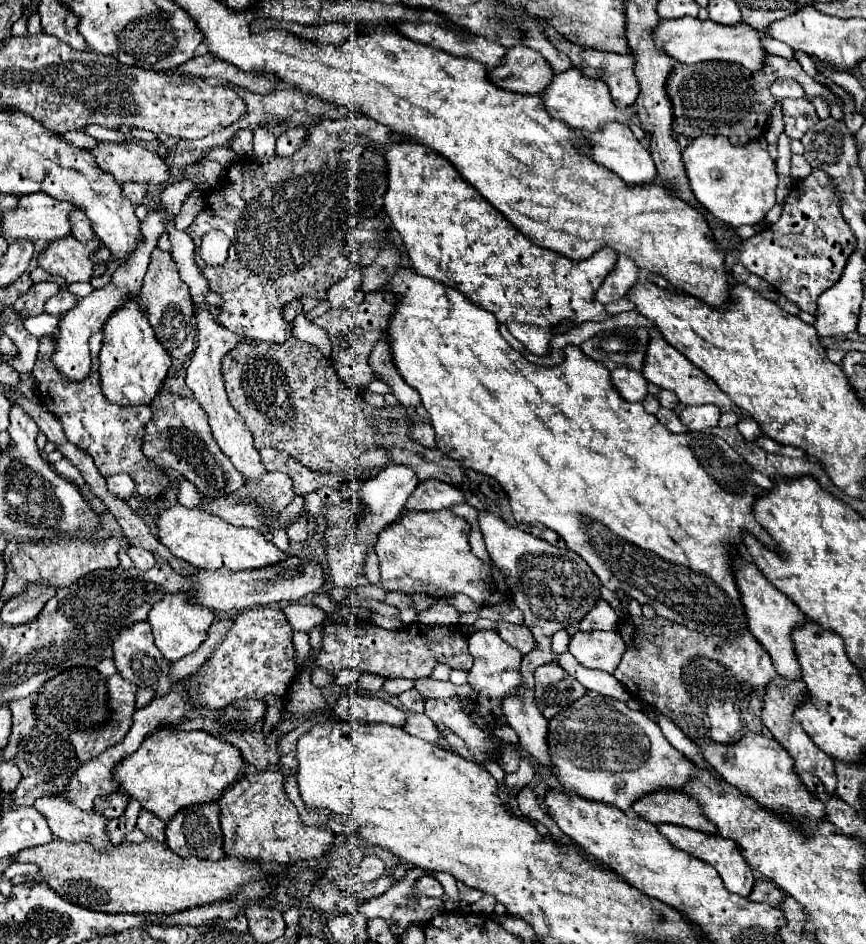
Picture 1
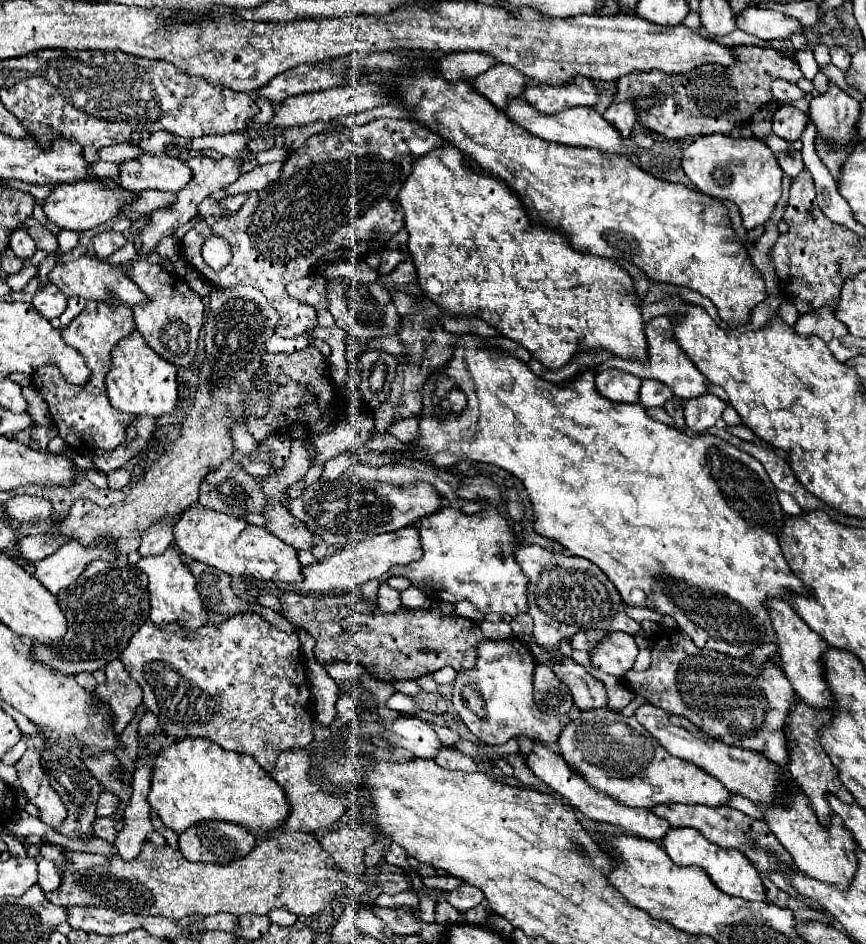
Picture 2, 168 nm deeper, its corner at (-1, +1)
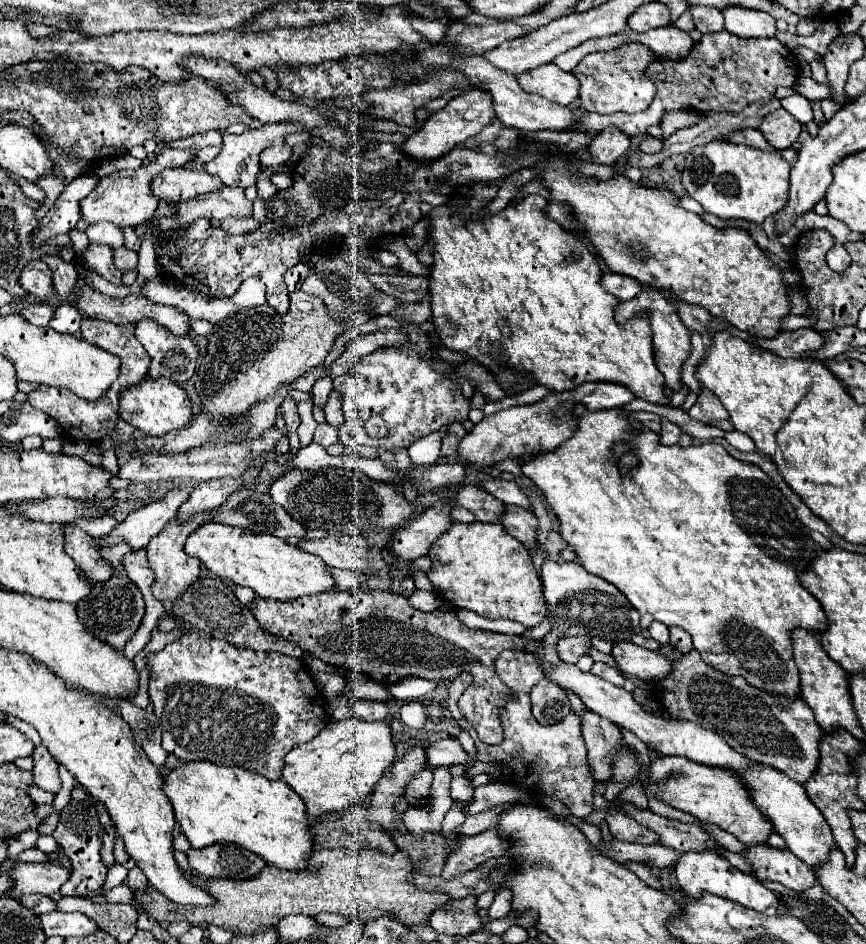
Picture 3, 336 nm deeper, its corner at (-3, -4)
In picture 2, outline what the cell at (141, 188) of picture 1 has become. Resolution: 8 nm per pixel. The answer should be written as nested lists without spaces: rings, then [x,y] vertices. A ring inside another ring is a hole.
[[[141,191],[135,199],[135,203],[129,207],[127,219],[135,223],[141,215],[149,217],[151,213],[171,207],[175,203],[175,193],[161,193],[161,191]]]

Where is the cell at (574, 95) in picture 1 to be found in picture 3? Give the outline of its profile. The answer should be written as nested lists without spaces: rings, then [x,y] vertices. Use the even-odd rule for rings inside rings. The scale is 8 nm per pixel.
[[[557,64],[539,66],[527,74],[517,76],[517,80],[525,92],[537,94],[555,104],[569,106],[579,96],[579,80],[575,80],[571,72],[561,70]]]

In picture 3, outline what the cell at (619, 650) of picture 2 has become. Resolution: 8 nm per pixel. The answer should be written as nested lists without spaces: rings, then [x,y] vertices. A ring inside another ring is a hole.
[[[617,642],[613,646],[611,656],[615,658],[623,674],[633,674],[639,676],[641,680],[659,680],[665,678],[667,672],[671,670],[669,658],[661,656],[659,652],[635,646],[633,642]]]

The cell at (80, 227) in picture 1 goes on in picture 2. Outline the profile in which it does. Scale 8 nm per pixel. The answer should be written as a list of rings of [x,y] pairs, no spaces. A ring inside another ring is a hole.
[[[103,231],[103,233],[95,235],[95,237],[91,239],[91,243],[93,243],[95,253],[97,253],[99,257],[103,257],[103,259],[105,259],[105,257],[109,257],[111,253],[115,253],[117,249],[125,247],[125,245],[127,245],[127,239],[125,239],[121,233]]]

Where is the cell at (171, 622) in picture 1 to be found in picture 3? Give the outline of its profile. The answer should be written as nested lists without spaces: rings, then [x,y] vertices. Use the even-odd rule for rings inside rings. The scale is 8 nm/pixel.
[[[201,512],[197,516],[193,516],[191,520],[187,520],[185,524],[173,524],[173,520],[163,528],[163,532],[159,532],[149,544],[147,544],[147,560],[149,560],[149,568],[153,570],[155,574],[155,582],[151,586],[153,590],[153,596],[159,600],[159,602],[169,602],[173,604],[179,596],[183,596],[183,592],[197,582],[199,578],[199,566],[201,562],[189,554],[185,554],[183,546],[185,546],[185,540],[187,536],[201,524],[209,522],[209,514],[211,512]]]

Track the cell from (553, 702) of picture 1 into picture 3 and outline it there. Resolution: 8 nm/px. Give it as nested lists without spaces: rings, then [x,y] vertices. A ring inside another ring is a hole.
[[[547,678],[539,680],[531,690],[533,716],[539,724],[555,724],[571,712],[571,704],[563,688],[551,684]]]

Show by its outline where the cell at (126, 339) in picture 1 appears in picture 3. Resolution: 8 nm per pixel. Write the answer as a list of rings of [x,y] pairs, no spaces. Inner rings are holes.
[[[145,376],[139,384],[135,384],[135,388],[127,388],[121,392],[119,416],[149,436],[163,436],[171,430],[177,430],[177,428],[183,428],[189,424],[191,404],[189,404],[185,390],[179,384],[175,384],[173,380],[167,380],[163,376],[159,376],[159,378]]]

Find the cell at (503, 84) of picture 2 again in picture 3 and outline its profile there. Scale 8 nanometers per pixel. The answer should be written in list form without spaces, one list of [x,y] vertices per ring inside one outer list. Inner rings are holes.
[[[471,88],[465,94],[449,100],[443,110],[431,114],[423,122],[423,126],[407,138],[401,150],[407,156],[413,156],[415,160],[437,160],[439,156],[445,156],[457,144],[463,144],[467,138],[479,134],[493,120],[495,120],[495,112],[493,112],[491,94],[487,94],[487,90],[483,88]]]

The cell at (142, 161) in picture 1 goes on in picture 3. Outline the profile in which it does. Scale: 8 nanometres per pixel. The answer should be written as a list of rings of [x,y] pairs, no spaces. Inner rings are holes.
[[[165,168],[151,182],[153,196],[161,202],[179,202],[187,198],[195,198],[199,194],[221,188],[221,180],[203,172],[203,170],[187,170],[187,168]]]

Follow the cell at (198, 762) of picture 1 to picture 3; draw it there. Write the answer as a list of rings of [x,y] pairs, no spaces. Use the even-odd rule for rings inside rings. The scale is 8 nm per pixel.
[[[199,760],[169,770],[163,788],[173,804],[175,820],[181,826],[181,832],[189,840],[191,848],[205,848],[215,842],[233,842],[259,854],[265,862],[275,864],[277,868],[303,870],[307,866],[307,856],[313,848],[313,840],[309,834],[305,804],[299,794],[295,794],[293,788],[287,786],[283,780],[267,780],[265,776],[259,776],[257,772],[249,772],[245,768],[219,766]]]

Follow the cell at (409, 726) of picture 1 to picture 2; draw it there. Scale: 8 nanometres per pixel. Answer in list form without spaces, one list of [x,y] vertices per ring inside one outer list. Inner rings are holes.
[[[445,747],[445,751],[441,751],[441,755],[435,759],[435,763],[439,763],[443,769],[449,769],[449,771],[465,771],[465,773],[475,773],[477,771],[477,763],[459,753],[457,749],[451,749],[451,747]]]

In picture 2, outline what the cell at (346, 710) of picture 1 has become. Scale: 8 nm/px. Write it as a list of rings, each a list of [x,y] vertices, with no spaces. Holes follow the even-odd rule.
[[[397,717],[395,721],[383,721],[383,727],[385,739],[389,739],[395,747],[409,749],[415,757],[435,759],[443,747],[437,733],[421,719]]]

